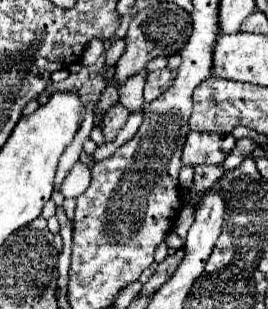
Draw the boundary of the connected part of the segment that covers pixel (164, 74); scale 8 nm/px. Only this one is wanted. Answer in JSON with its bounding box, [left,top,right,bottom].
[144,68,174,102]

